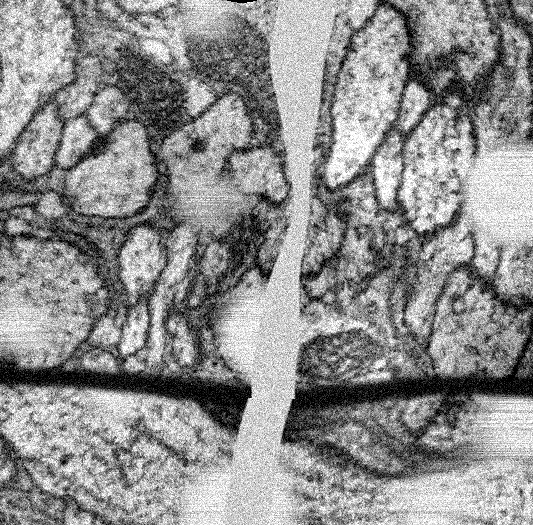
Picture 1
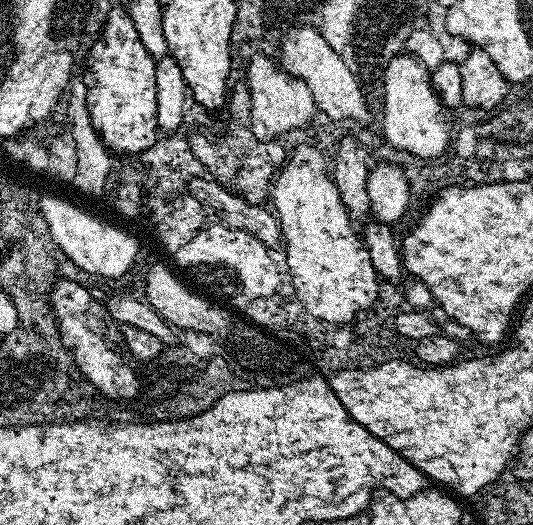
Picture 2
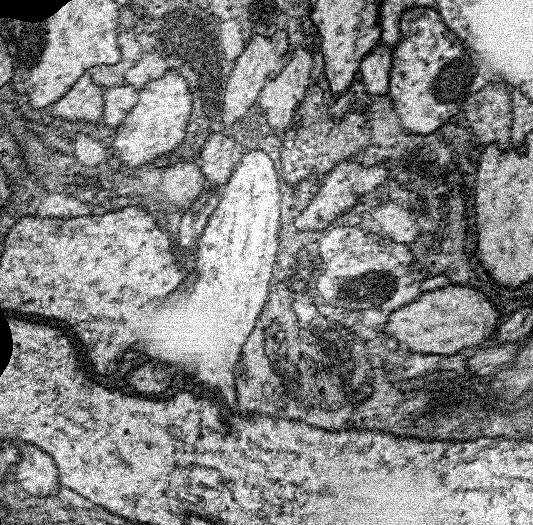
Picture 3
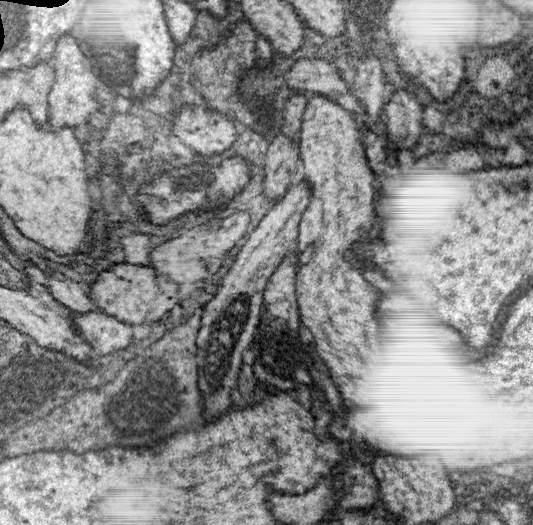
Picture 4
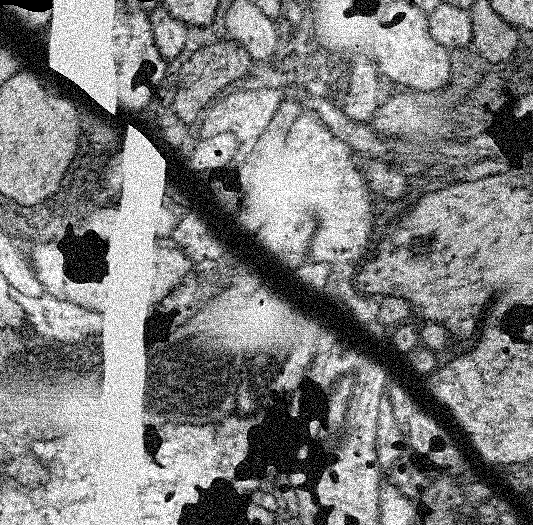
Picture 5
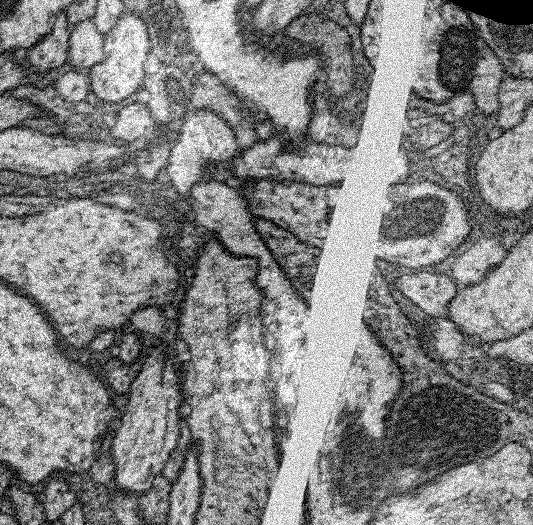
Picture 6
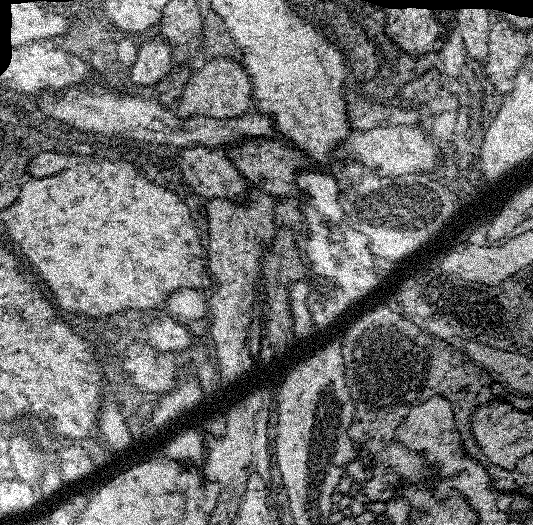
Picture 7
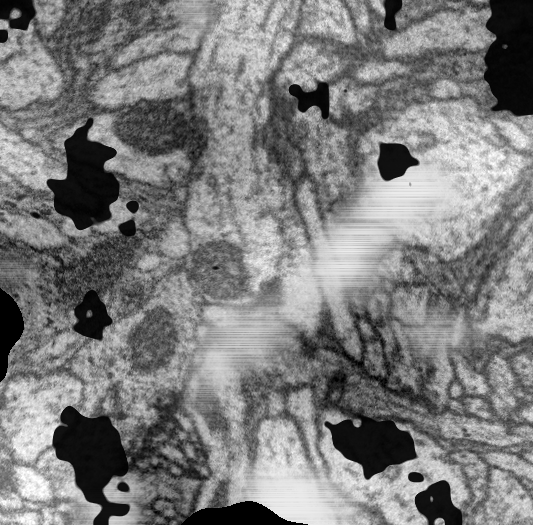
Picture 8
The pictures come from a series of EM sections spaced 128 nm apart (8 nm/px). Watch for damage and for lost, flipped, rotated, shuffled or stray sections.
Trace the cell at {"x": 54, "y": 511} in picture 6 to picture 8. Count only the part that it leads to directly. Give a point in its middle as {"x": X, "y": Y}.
{"x": 476, "y": 385}

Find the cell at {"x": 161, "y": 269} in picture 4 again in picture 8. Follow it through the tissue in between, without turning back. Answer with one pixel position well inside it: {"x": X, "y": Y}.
{"x": 122, "y": 214}

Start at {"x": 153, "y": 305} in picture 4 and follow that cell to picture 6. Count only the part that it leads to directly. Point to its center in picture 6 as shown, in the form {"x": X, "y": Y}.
{"x": 508, "y": 303}

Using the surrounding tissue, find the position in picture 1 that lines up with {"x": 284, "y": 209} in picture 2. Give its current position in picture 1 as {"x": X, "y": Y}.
{"x": 248, "y": 255}

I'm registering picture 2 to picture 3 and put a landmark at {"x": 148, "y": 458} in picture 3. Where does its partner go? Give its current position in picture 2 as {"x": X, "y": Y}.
{"x": 434, "y": 423}

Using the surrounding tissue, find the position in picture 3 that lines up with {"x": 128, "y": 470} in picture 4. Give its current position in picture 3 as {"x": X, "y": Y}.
{"x": 466, "y": 459}

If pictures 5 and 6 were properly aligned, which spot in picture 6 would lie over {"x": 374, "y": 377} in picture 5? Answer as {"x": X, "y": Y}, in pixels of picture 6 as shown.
{"x": 204, "y": 431}

